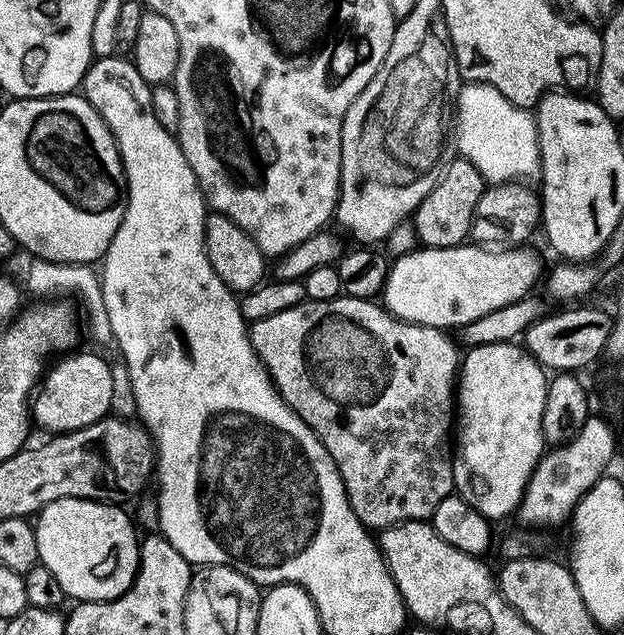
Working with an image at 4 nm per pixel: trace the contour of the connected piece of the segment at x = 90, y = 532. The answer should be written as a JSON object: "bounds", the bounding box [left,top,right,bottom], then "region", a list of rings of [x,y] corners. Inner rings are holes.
{"bounds":[35,499,142,604],"region":[[[65,499],[46,506],[35,521],[40,564],[58,578],[58,586],[62,586],[69,601],[105,604],[107,600],[122,598],[136,584],[140,575],[142,540],[136,537],[131,518],[114,505],[99,500]]]}

